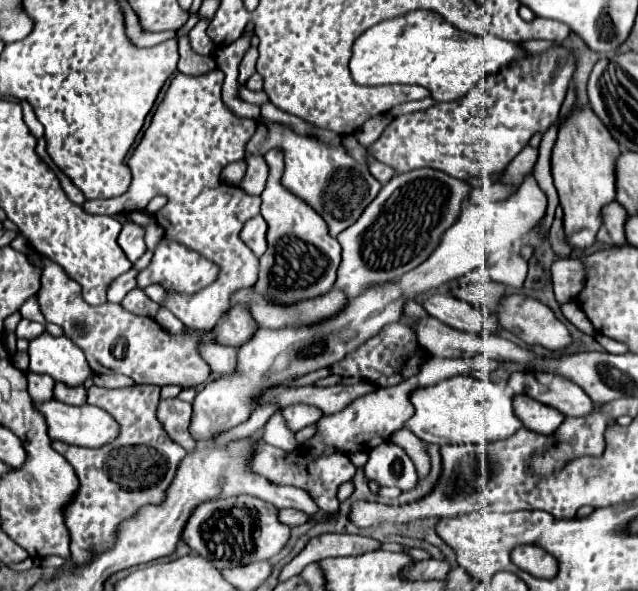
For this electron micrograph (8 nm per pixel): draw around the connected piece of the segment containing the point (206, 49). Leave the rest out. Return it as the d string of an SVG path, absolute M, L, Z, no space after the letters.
M199 19L199 23L191 29L193 33L189 33L193 49L201 55L213 55L215 53L215 43L211 39L207 39L207 33L205 33L207 25L209 25L209 19Z

